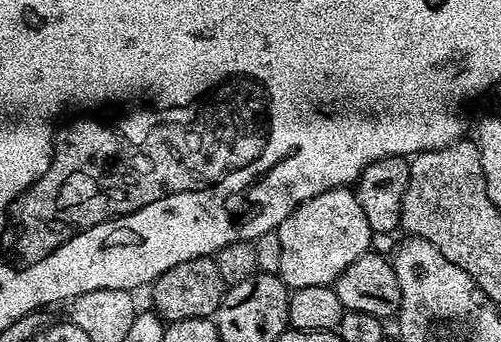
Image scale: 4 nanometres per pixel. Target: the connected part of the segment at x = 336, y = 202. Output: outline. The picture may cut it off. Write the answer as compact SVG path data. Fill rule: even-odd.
M350 188L330 189L321 195L313 195L305 203L301 203L280 223L277 230L281 239L281 267L277 276L287 284L288 290L301 287L334 286L336 279L362 253L371 249L371 228L365 219L365 211L361 211L361 203L357 203L354 192Z

